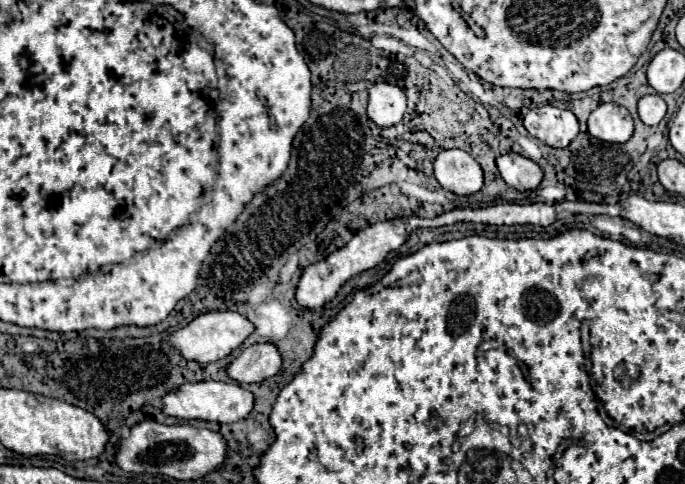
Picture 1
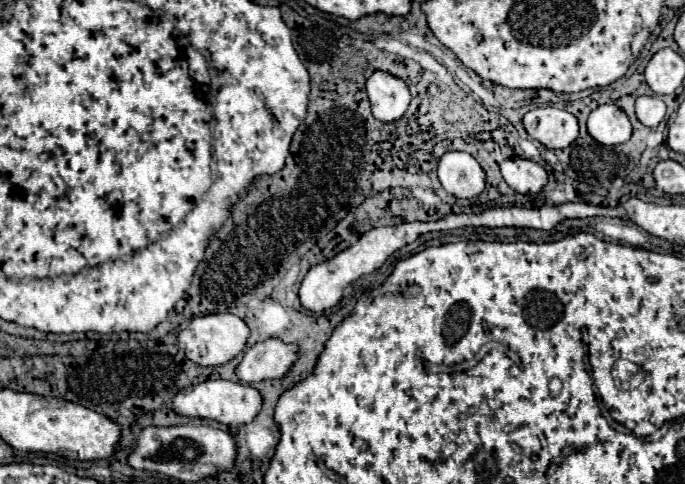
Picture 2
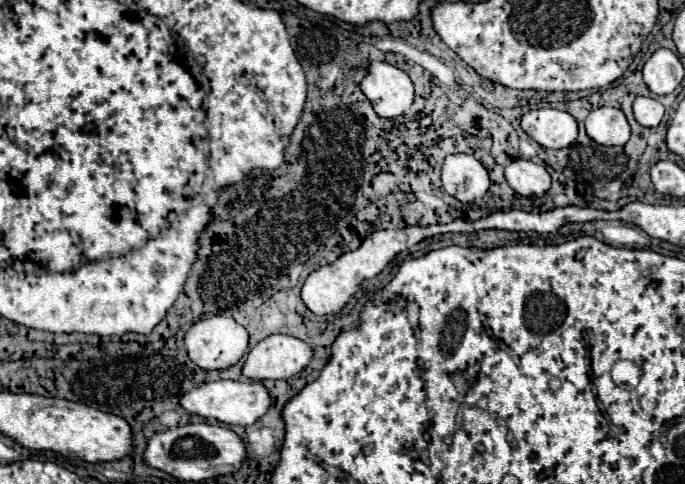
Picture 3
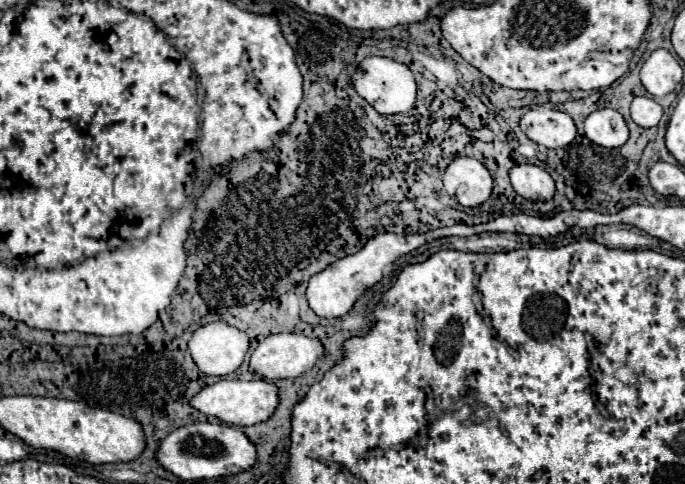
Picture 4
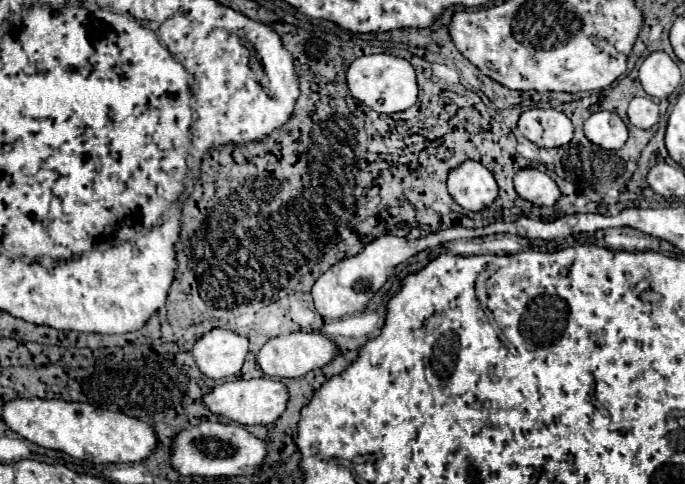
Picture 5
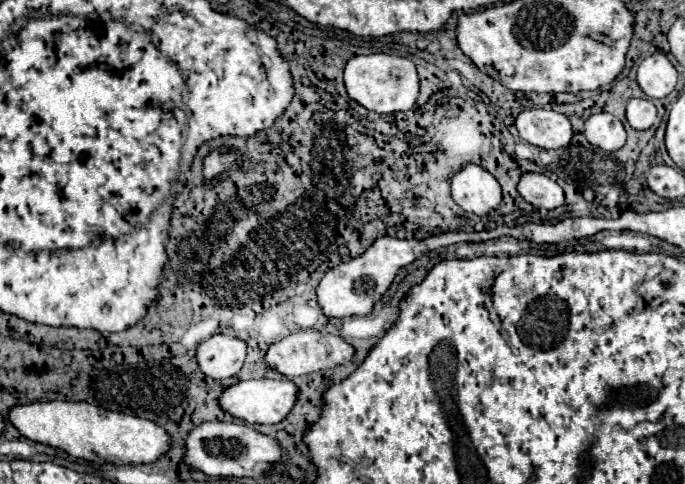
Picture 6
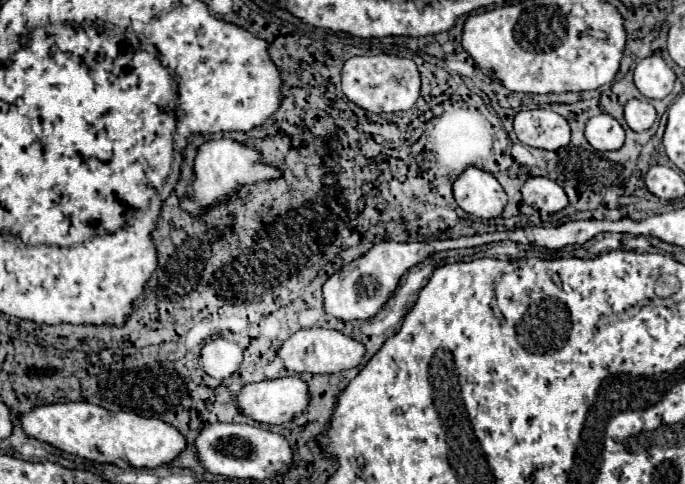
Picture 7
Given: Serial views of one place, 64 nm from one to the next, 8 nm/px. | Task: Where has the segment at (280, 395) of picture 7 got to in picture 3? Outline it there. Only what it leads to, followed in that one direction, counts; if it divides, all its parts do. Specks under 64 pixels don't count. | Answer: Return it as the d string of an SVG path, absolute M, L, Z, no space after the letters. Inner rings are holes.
M216 380L216 382L206 382L202 386L192 388L184 396L180 396L180 406L188 414L196 414L202 418L214 418L222 424L230 426L250 426L254 424L264 412L268 410L270 404L268 390L258 384L258 382L234 382L234 380Z

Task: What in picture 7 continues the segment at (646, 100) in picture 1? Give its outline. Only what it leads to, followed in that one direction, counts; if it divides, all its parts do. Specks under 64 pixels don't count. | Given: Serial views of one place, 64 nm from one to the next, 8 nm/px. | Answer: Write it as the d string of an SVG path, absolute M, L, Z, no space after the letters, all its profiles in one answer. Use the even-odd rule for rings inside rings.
M630 100L624 106L624 118L634 132L644 132L654 124L656 110L648 100Z

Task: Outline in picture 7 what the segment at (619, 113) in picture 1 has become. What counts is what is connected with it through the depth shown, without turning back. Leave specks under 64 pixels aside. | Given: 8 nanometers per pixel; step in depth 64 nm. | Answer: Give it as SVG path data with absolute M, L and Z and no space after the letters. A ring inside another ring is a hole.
M598 114L586 122L586 140L596 150L618 150L624 144L624 128L610 114Z

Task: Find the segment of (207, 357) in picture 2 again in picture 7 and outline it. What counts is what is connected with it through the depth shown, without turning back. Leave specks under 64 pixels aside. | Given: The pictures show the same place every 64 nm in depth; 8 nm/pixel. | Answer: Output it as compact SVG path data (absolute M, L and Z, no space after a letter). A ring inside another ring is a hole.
M216 338L208 344L204 344L204 348L200 350L200 360L202 360L202 368L208 376L228 378L240 368L242 354L244 354L244 350L236 342Z

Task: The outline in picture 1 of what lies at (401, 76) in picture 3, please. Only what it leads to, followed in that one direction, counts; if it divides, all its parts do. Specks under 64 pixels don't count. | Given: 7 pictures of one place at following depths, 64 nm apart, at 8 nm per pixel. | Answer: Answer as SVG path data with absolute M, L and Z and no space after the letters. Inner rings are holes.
M374 84L368 98L368 118L378 128L396 126L406 110L406 96L398 86Z

